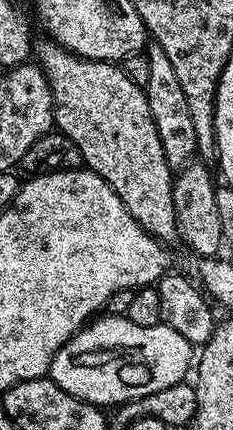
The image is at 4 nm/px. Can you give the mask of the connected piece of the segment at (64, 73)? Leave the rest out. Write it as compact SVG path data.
M44 38L41 44L39 41L35 45L34 60L50 82L55 127L69 136L74 146L78 146L85 165L111 186L114 194L118 194L122 206L130 210L134 222L138 222L144 232L161 242L176 240L178 231L172 193L174 169L166 162L162 138L158 138L158 126L154 126L154 118L150 118L150 106L143 87L130 82L119 63L88 60L68 51L64 45L57 44L51 38Z

